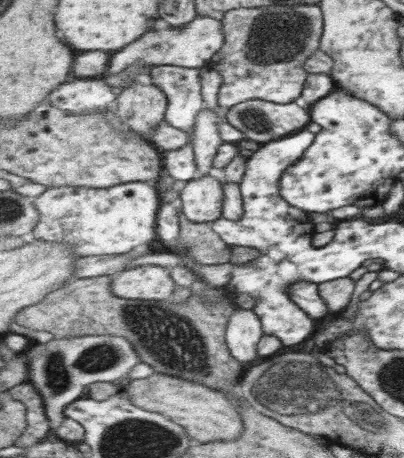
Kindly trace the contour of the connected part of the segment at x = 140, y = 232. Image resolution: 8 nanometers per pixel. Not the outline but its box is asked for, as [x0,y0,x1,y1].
[33,181,161,257]

